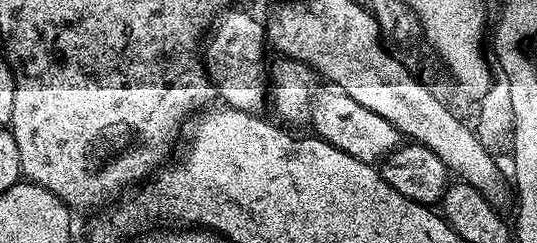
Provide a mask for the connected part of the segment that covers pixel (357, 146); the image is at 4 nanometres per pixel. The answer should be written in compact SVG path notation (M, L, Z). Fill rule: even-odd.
M326 83L324 87L322 92L320 89L313 97L311 117L312 131L320 139L343 150L343 154L351 154L364 164L372 165L384 161L402 146L401 131L391 126L387 118L379 118L379 114L375 114L375 110L367 110L367 106L359 106L359 102L355 102L355 98L351 98L351 94L347 94L342 88L337 88L331 83Z

